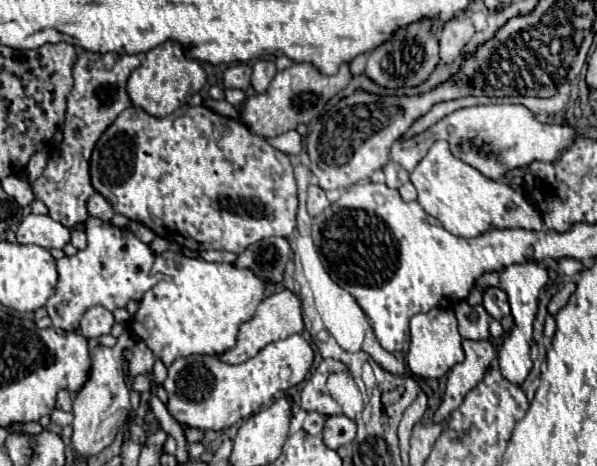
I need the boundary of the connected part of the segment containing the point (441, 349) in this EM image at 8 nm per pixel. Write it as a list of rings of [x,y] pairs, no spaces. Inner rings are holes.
[[[432,309],[428,313],[414,315],[410,321],[410,351],[406,353],[406,363],[410,373],[426,379],[440,379],[446,371],[450,371],[456,363],[464,359],[462,337],[458,333],[458,323],[454,311],[450,309]]]

